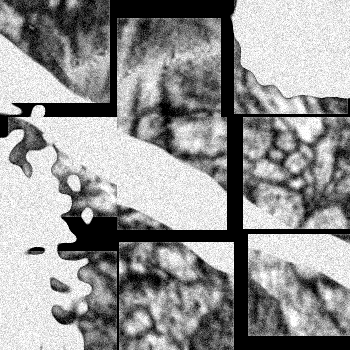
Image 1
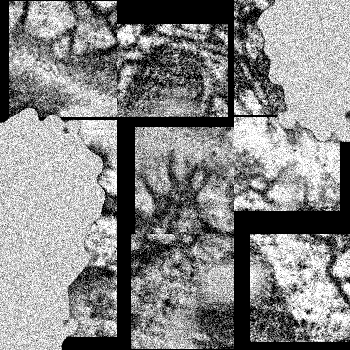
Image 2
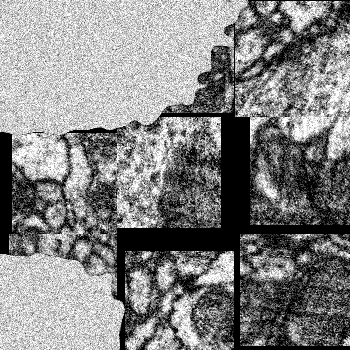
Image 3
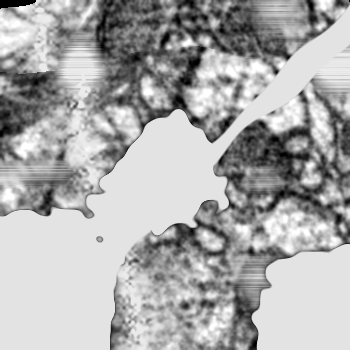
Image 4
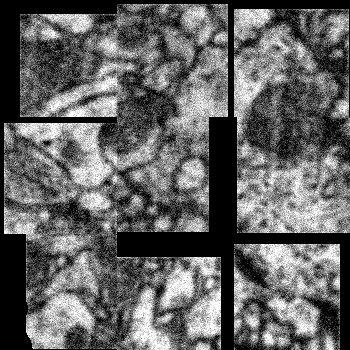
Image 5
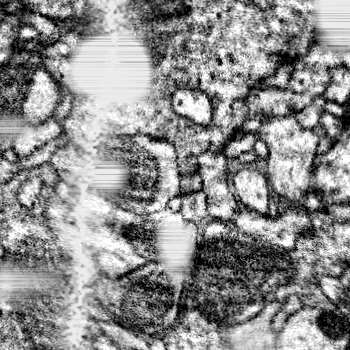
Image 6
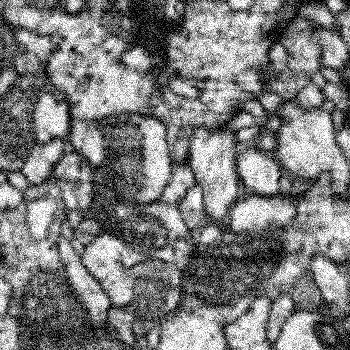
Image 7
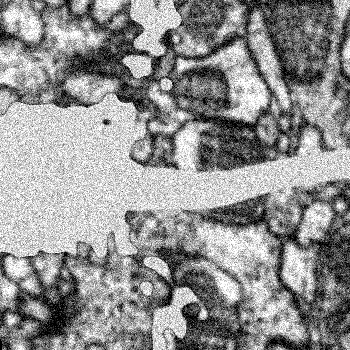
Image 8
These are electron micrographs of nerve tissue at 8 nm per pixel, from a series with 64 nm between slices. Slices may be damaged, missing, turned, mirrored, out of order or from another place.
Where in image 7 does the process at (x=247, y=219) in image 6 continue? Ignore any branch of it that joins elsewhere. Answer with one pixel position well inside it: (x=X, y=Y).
(x=247, y=214)

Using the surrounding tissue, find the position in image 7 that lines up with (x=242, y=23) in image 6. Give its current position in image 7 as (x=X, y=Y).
(x=229, y=24)

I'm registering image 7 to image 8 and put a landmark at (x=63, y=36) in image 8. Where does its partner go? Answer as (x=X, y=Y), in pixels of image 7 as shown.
(x=290, y=278)

